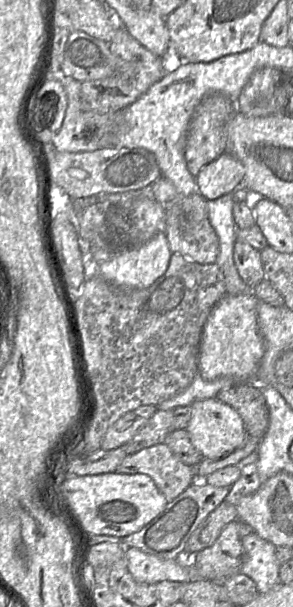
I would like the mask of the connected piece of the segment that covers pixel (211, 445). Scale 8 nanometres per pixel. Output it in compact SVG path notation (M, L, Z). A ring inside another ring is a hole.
M217 398L190 405L191 419L186 430L203 457L215 457L243 444L247 437L241 416Z

